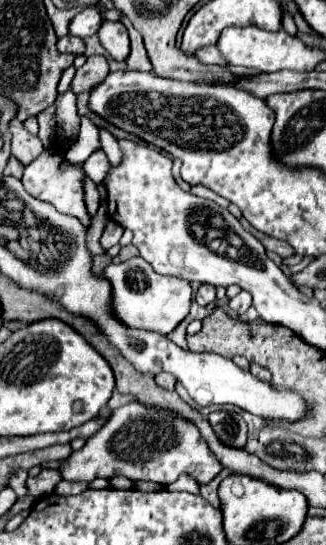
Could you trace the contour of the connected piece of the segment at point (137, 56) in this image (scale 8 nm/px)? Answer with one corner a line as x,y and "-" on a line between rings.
123,16
121,22
125,24
127,32
129,32
129,38
131,38
131,56
127,58
127,68
133,68
133,70
153,70
149,58
147,58
147,52
145,52
145,46
143,46
143,40
139,36
139,32
133,28
133,24

